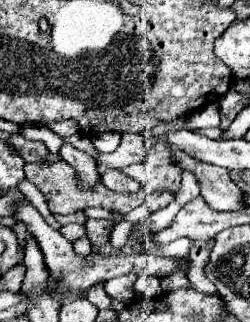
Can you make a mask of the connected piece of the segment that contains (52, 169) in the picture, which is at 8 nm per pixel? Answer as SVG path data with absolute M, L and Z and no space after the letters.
M58 161L58 163L26 163L24 167L24 173L26 173L26 179L30 179L46 197L48 205L50 205L50 211L52 213L72 213L72 211L80 211L80 209L86 209L86 207L104 207L104 209L110 209L110 211L128 211L128 205L130 209L138 207L144 203L144 199L152 193L152 189L148 185L144 185L138 193L118 193L118 191L110 191L104 187L104 183L100 181L100 187L92 187L92 191L84 191L84 187L80 187L80 179L76 179L76 171L72 165L64 163L64 161Z

